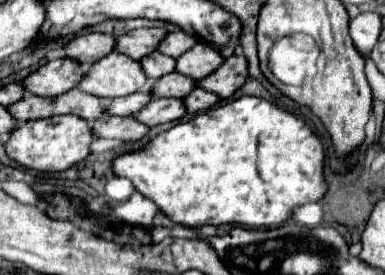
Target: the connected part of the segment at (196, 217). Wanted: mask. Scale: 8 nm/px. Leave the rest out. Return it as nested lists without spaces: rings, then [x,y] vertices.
[[[241,97],[159,133],[141,151],[117,157],[113,161],[113,171],[117,177],[131,179],[139,193],[155,201],[159,209],[179,225],[201,227],[207,223],[233,223],[259,229],[277,227],[293,215],[293,209],[323,199],[329,189],[323,163],[325,153],[321,139],[301,117],[261,97]]]

